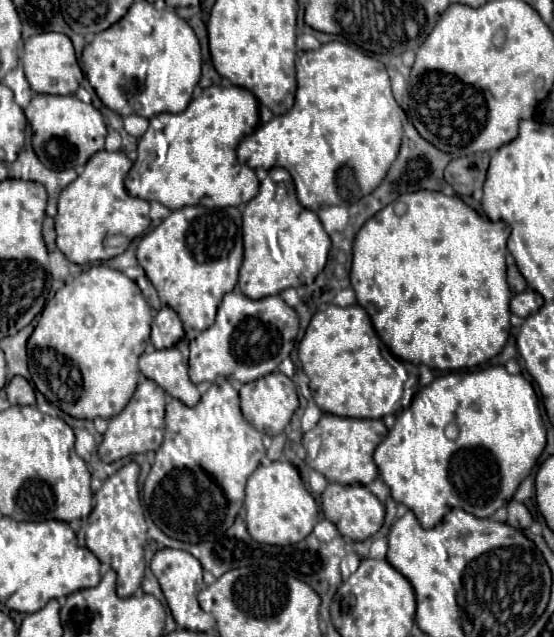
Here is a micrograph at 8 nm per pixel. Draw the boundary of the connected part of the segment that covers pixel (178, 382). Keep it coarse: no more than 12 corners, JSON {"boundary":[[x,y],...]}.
{"boundary":[[177,347],[145,351],[143,375],[187,407],[201,395]]}

